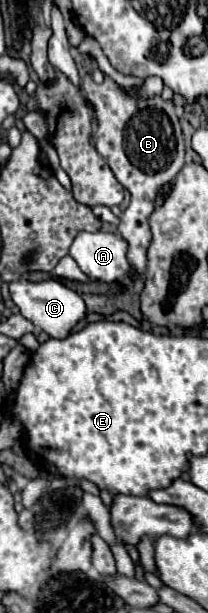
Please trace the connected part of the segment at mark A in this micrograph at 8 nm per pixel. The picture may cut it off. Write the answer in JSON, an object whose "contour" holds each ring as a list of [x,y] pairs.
{"contour":[[[79,232],[69,254],[93,280],[115,282],[131,272],[127,248],[127,240],[123,240],[119,234]]]}

